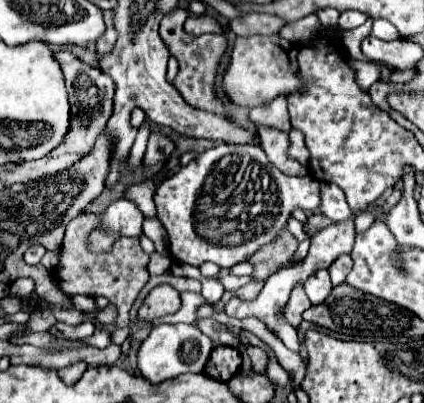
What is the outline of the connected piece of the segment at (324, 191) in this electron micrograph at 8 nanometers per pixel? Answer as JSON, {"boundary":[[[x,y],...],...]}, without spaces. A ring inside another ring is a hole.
{"boundary":[[[321,183],[321,213],[325,217],[329,217],[335,223],[341,223],[345,219],[355,219],[357,215],[361,215],[363,211],[355,213],[351,211],[351,207],[345,201],[343,191],[337,185],[329,185],[329,183]]]}

